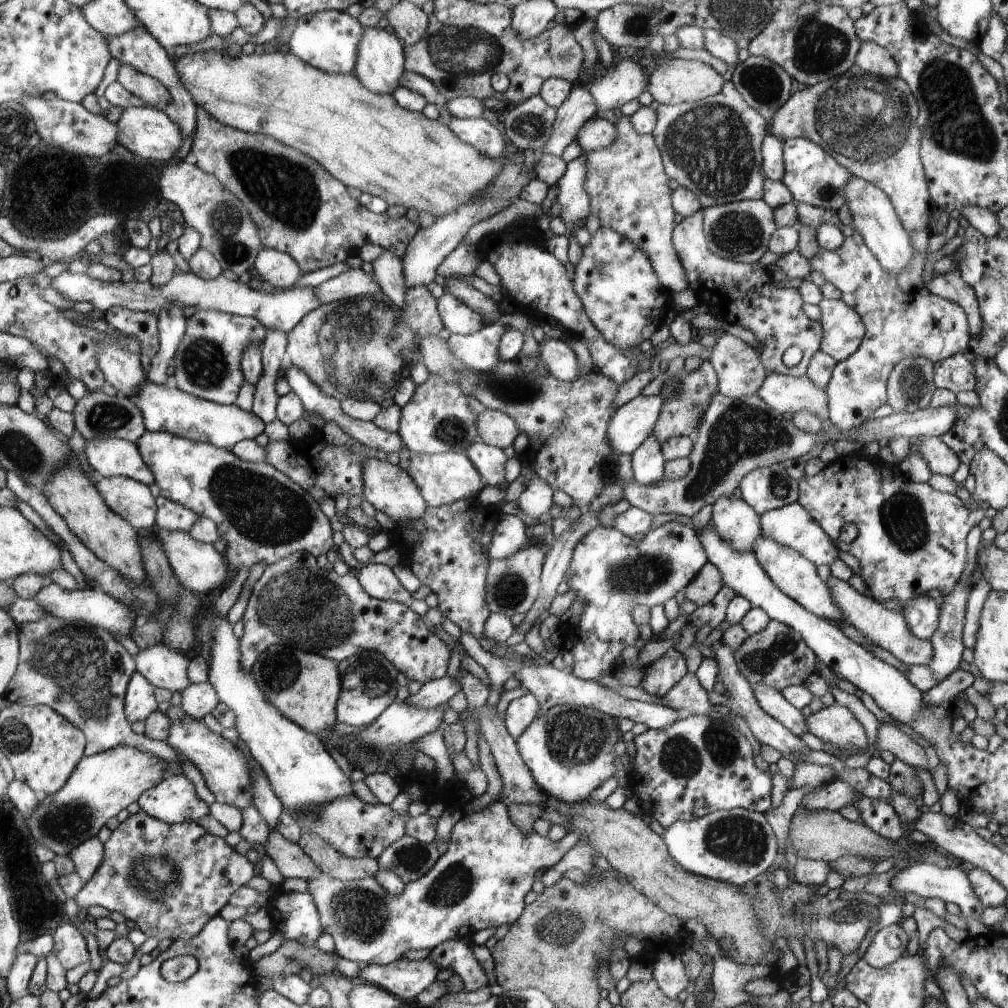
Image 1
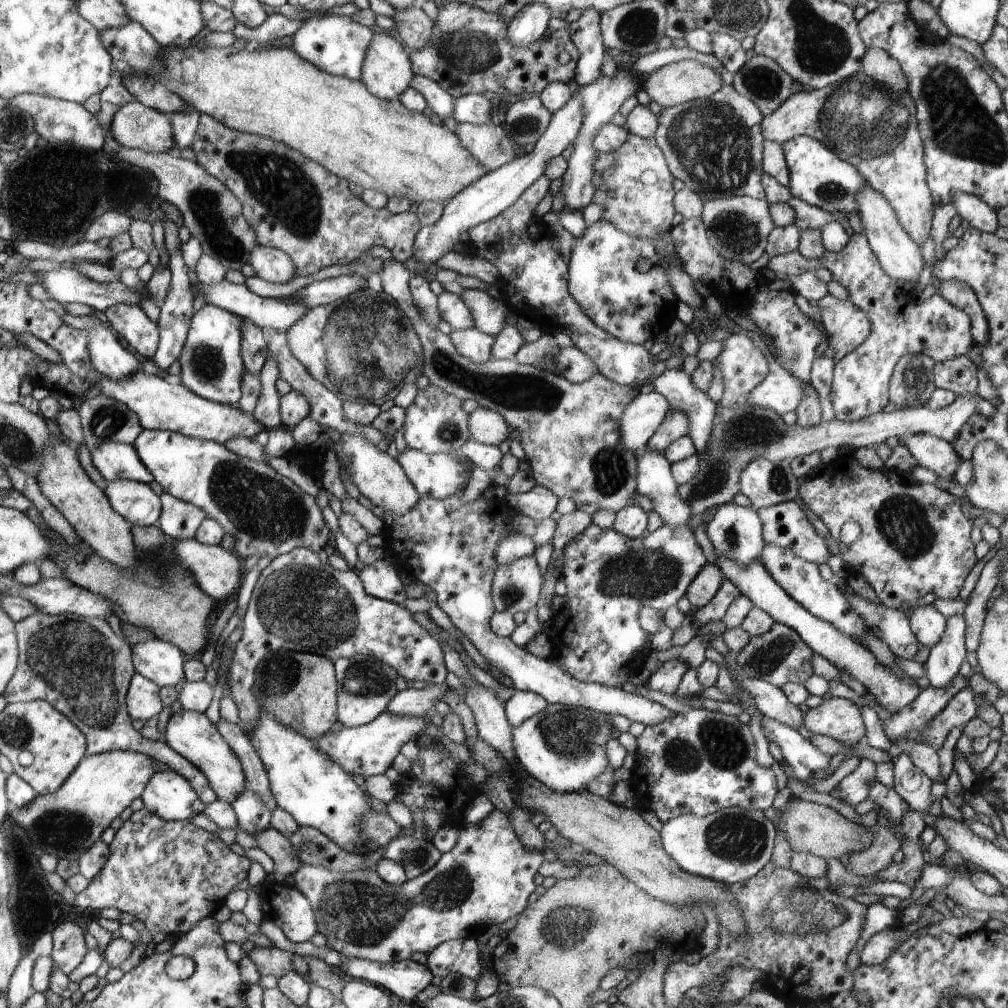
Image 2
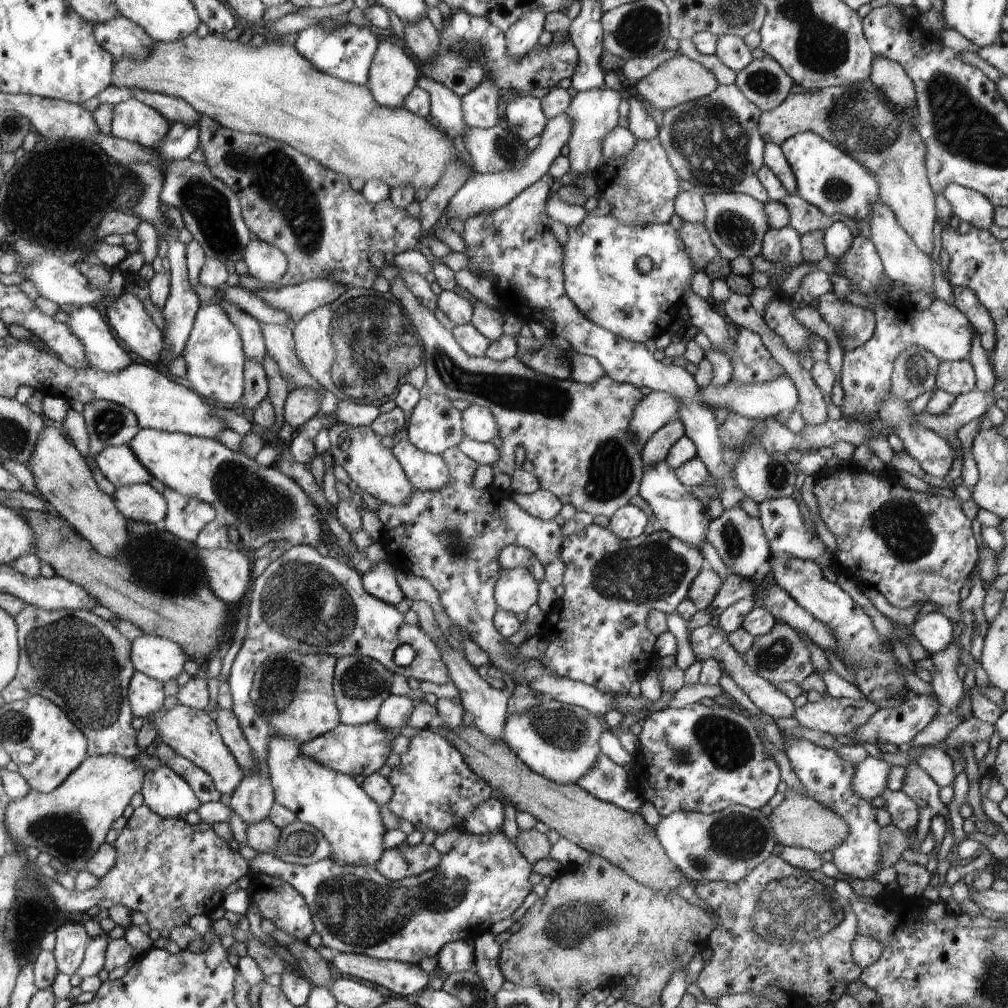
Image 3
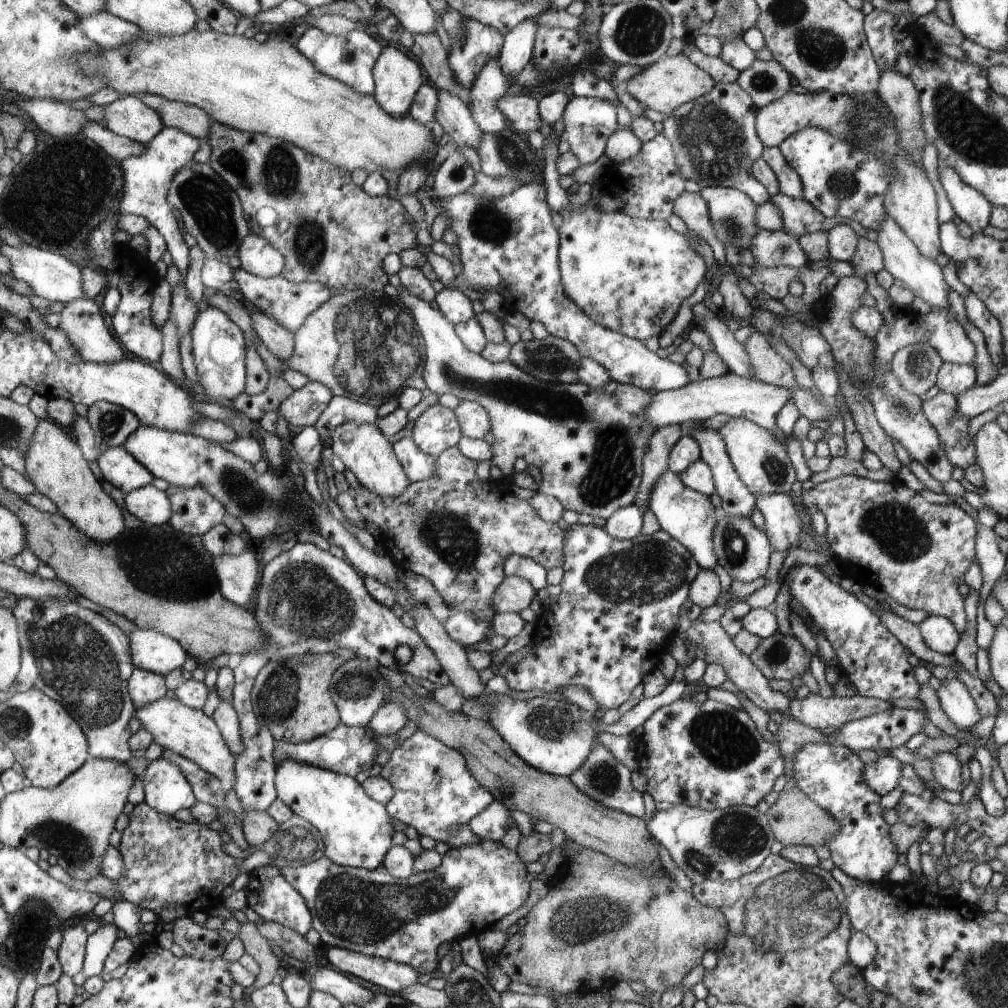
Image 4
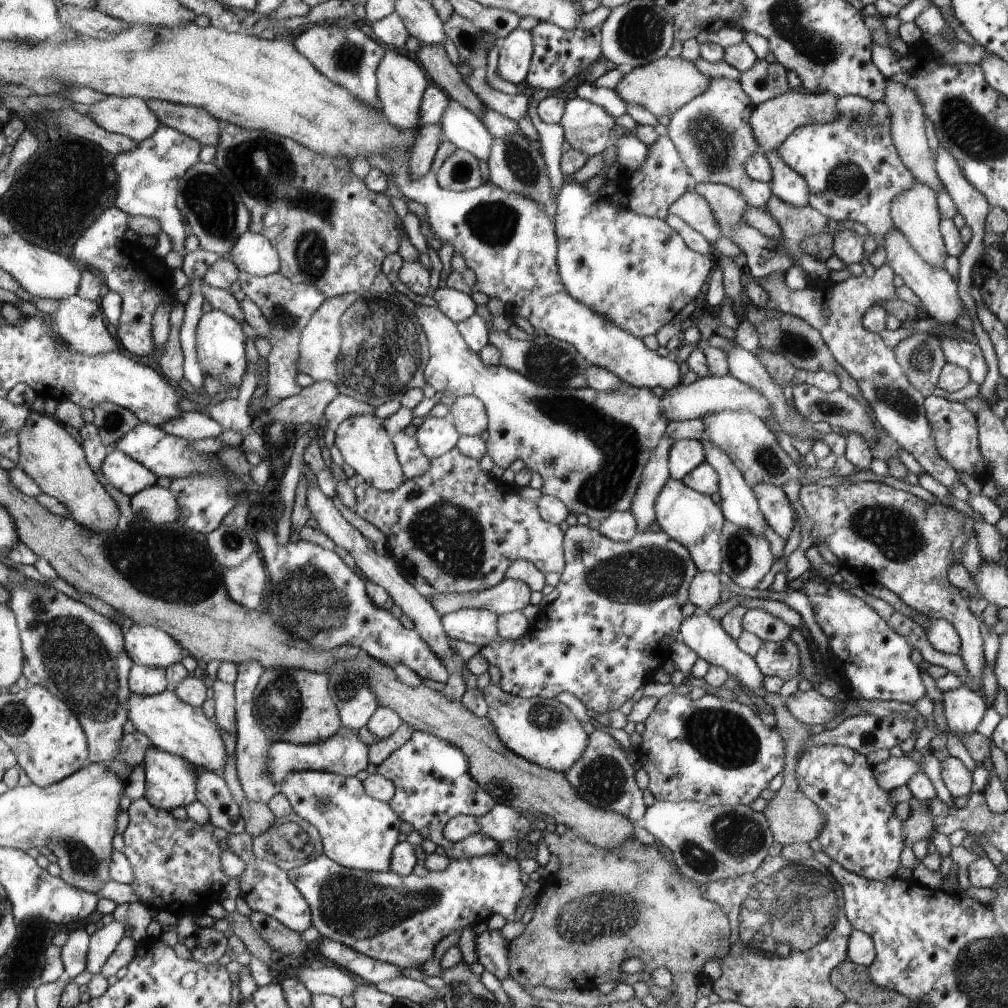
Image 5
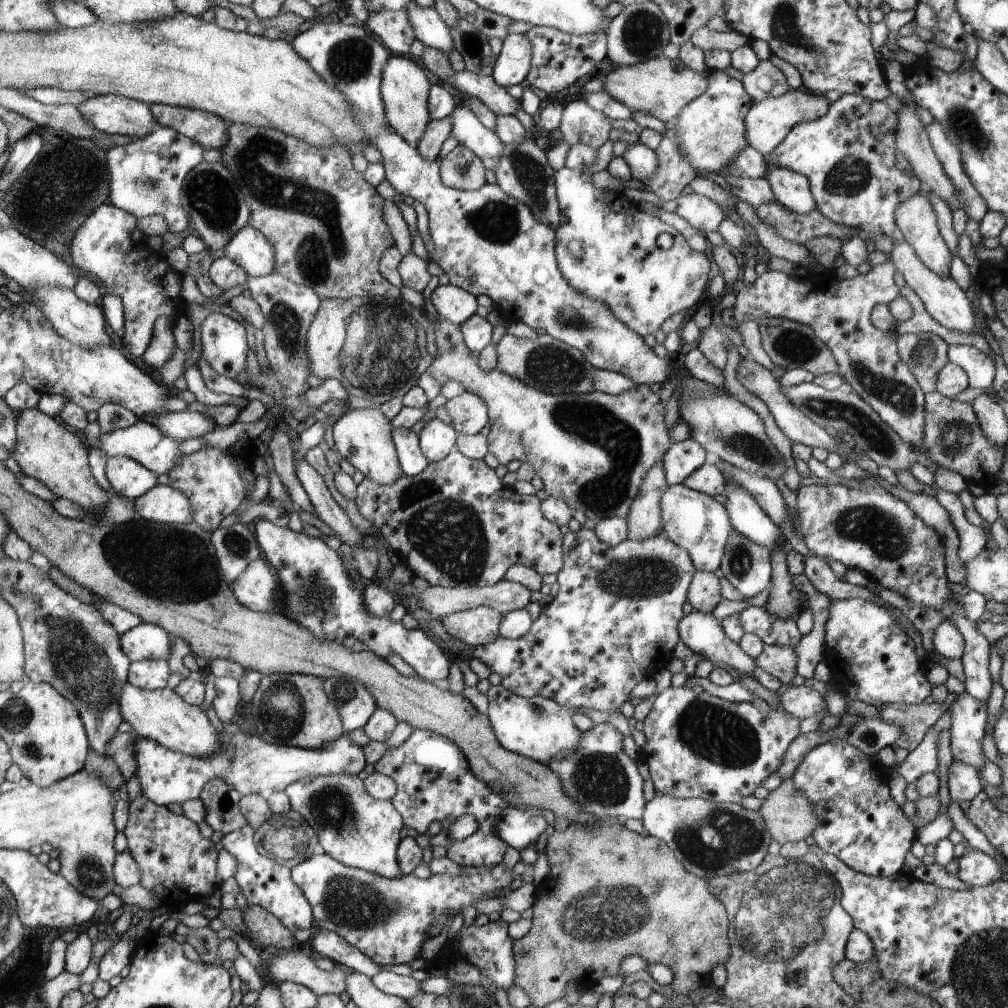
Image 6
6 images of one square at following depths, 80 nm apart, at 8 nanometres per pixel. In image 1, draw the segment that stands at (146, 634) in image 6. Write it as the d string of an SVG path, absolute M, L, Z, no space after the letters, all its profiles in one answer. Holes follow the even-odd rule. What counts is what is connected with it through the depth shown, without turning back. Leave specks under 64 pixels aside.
M163 643L139 650L135 665L138 673L147 678L156 689L183 692L191 682L188 680L190 660L184 653Z

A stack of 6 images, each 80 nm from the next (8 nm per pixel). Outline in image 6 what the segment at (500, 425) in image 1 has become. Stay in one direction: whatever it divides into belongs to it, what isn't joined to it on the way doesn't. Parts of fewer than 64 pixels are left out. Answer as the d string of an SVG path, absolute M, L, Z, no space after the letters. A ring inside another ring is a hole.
M464 391L450 399L446 404L451 424L462 435L480 433L485 424L490 421L490 410L486 402L478 395Z

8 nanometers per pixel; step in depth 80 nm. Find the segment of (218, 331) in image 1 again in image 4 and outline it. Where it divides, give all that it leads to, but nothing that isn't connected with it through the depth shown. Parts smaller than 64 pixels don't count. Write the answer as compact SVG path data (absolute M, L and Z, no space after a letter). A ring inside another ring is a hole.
M209 306L196 315L190 331L197 381L205 390L204 396L234 400L242 395L246 384L246 338L243 329L223 310Z

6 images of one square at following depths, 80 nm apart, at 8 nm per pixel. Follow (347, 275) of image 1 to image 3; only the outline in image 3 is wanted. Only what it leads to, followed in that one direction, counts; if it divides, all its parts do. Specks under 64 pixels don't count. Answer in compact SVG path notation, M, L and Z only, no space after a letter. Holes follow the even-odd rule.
M251 275L240 276L240 286L260 296L276 310L284 310L290 316L291 326L298 324L308 312L331 304L346 292L346 284L334 280L312 279L298 285L281 282L261 282Z

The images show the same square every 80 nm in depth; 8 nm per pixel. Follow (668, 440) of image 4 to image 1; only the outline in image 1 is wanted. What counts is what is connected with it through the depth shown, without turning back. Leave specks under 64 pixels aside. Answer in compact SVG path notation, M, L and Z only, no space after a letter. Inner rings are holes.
M707 359L702 362L700 367L694 371L686 373L680 384L680 394L682 396L672 396L664 399L664 406L660 412L659 422L654 427L654 438L664 444L666 440L674 436L692 437L697 432L697 426L700 424L700 414L708 408L712 396L719 392L717 387L717 374L712 364Z

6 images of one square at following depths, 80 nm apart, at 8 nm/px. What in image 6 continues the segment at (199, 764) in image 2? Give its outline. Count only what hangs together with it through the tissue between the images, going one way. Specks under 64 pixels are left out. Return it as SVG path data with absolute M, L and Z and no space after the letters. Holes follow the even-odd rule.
M130 683L123 686L119 705L123 716L132 726L135 734L155 740L158 744L191 757L212 757L220 748L218 734L208 722L202 706L188 704L175 689L154 689L147 691Z

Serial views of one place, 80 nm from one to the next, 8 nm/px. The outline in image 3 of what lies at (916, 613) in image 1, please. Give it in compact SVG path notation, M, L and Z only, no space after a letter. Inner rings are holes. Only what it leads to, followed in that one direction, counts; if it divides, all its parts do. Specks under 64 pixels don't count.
M940 612L920 614L910 628L918 643L930 654L942 652L954 642L953 622Z

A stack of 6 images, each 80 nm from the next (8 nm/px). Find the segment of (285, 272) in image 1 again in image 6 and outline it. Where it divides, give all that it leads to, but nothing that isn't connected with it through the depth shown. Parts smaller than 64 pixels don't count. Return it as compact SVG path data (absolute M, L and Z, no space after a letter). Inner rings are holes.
M250 226L241 228L222 251L252 277L270 275L278 268L274 245L263 232Z

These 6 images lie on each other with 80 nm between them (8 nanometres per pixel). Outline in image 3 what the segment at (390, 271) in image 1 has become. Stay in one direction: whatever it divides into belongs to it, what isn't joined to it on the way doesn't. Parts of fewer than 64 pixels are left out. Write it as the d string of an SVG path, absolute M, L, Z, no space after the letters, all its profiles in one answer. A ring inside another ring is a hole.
M399 269L396 278L389 282L389 296L405 311L416 328L416 335L422 340L426 357L426 384L430 392L450 397L451 400L465 398L471 404L490 409L496 417L496 424L499 424L498 437L503 442L498 448L498 470L512 476L515 469L515 449L522 447L526 459L535 466L534 474L538 478L539 489L552 492L562 504L570 504L576 511L590 513L593 517L604 515L611 518L616 510L628 505L630 499L639 494L640 484L643 482L643 458L640 448L636 446L636 436L632 434L630 423L635 408L646 396L646 391L632 384L618 384L605 375L592 384L552 380L534 372L516 357L496 361L487 357L470 356L456 340L454 331L446 329L437 320L434 311L428 309L408 289L402 280L402 274L404 271Z

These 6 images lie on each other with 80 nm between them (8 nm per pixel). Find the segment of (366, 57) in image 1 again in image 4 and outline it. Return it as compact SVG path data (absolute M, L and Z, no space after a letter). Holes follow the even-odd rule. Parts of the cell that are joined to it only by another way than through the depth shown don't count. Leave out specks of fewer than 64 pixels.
M397 46L384 48L375 64L375 92L379 105L394 116L409 115L411 104L424 84L422 68Z

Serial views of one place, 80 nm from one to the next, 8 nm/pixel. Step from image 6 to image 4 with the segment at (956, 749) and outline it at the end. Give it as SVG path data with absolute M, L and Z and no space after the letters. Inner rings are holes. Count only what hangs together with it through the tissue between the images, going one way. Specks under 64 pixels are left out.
M950 671L946 678L941 680L937 697L953 728L968 730L981 719L973 696L954 671Z

